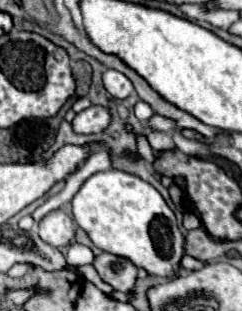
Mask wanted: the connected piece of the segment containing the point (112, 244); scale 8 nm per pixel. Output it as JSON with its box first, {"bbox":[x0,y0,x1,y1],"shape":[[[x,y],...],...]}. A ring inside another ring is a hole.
{"bbox":[71,169,185,277],"shape":[[[109,169],[89,177],[83,183],[83,187],[77,191],[71,203],[73,203],[75,221],[101,251],[113,253],[117,257],[125,257],[135,267],[145,269],[149,275],[155,275],[155,277],[175,277],[181,271],[179,263],[181,263],[181,257],[185,255],[185,237],[179,231],[175,213],[171,211],[171,207],[165,203],[165,199],[153,185],[145,183],[135,175]]]}

